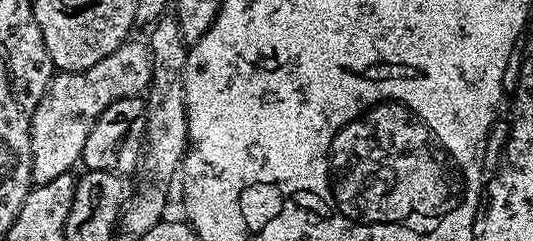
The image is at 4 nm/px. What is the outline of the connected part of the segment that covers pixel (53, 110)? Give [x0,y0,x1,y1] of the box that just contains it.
[32,60,114,187]

